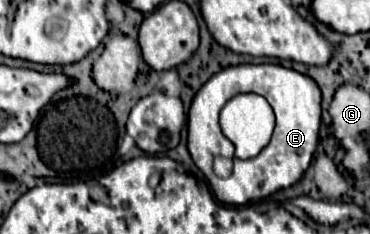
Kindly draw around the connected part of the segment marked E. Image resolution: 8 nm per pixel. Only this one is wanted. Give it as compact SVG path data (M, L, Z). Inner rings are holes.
M243 63L221 69L197 91L187 115L187 129L189 129L187 147L195 165L207 177L215 197L225 205L245 205L249 201L263 199L279 189L291 187L301 179L317 149L319 125L321 125L321 91L311 77L297 73L295 69L287 69L283 65ZM241 91L263 95L277 115L277 125L267 149L263 149L253 159L233 159L233 173L227 179L221 179L213 173L213 157L217 155L231 157L231 143L223 135L217 115L223 103Z

